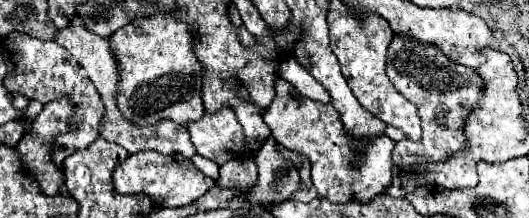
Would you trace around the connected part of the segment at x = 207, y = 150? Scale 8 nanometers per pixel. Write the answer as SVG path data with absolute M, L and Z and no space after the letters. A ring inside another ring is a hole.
M222 106L212 114L206 112L200 120L188 122L186 130L196 154L216 162L218 166L244 156L244 132L232 106Z

